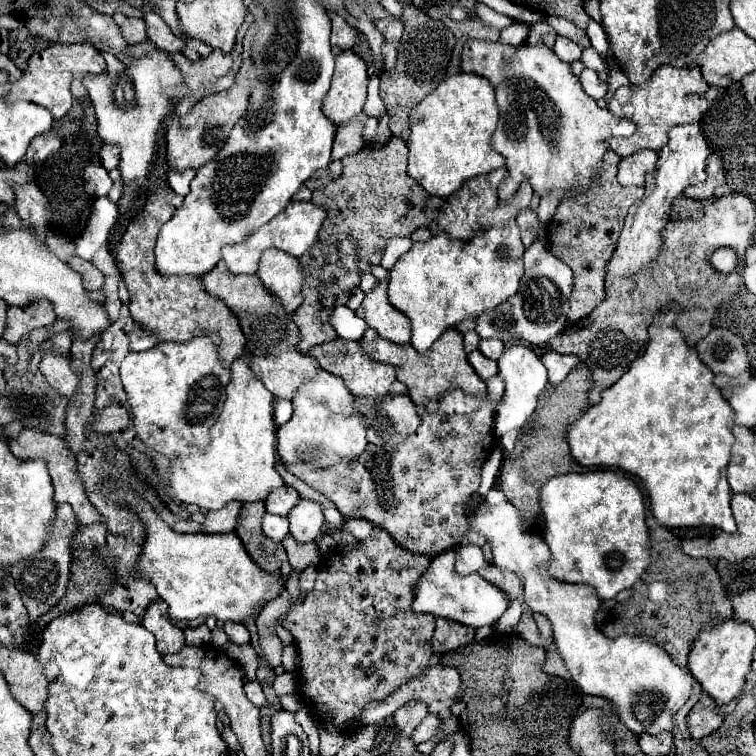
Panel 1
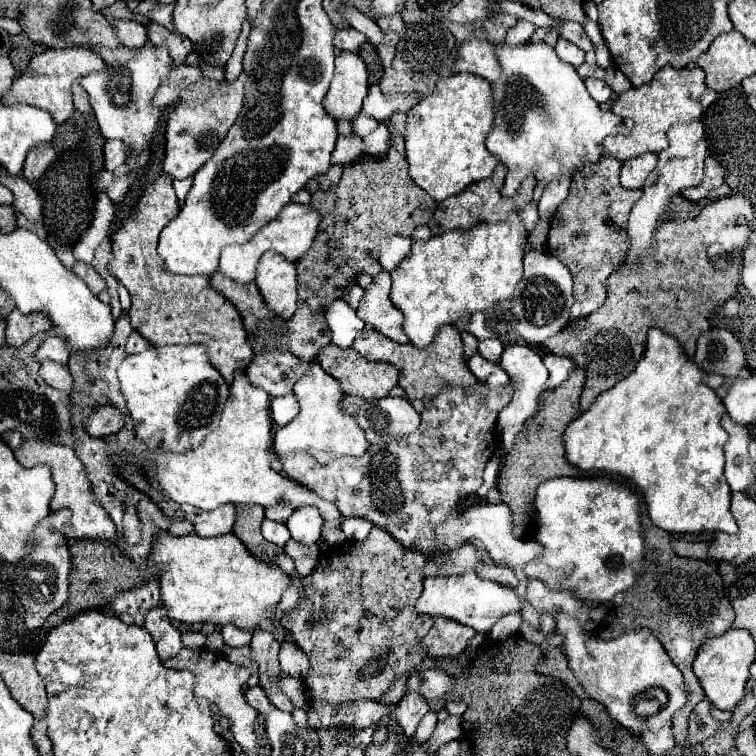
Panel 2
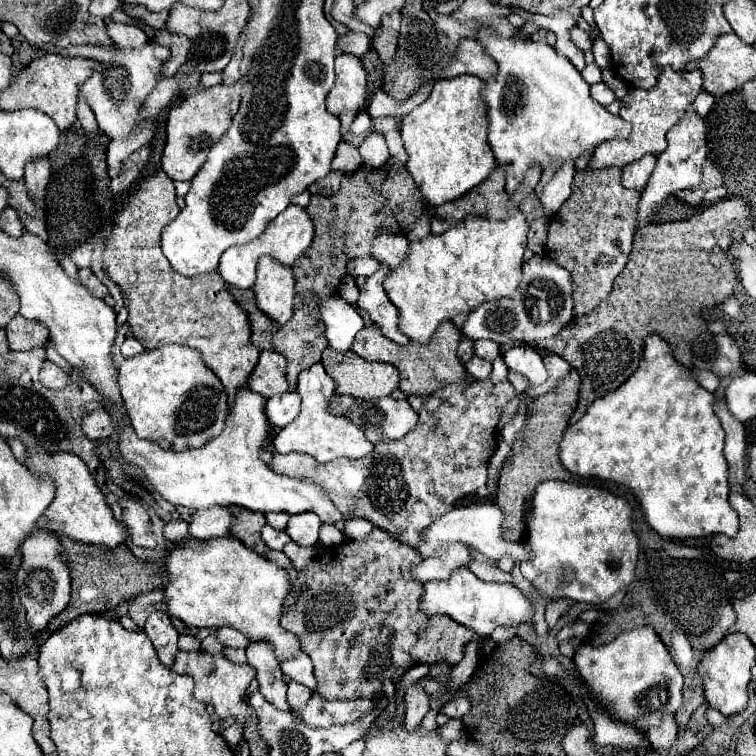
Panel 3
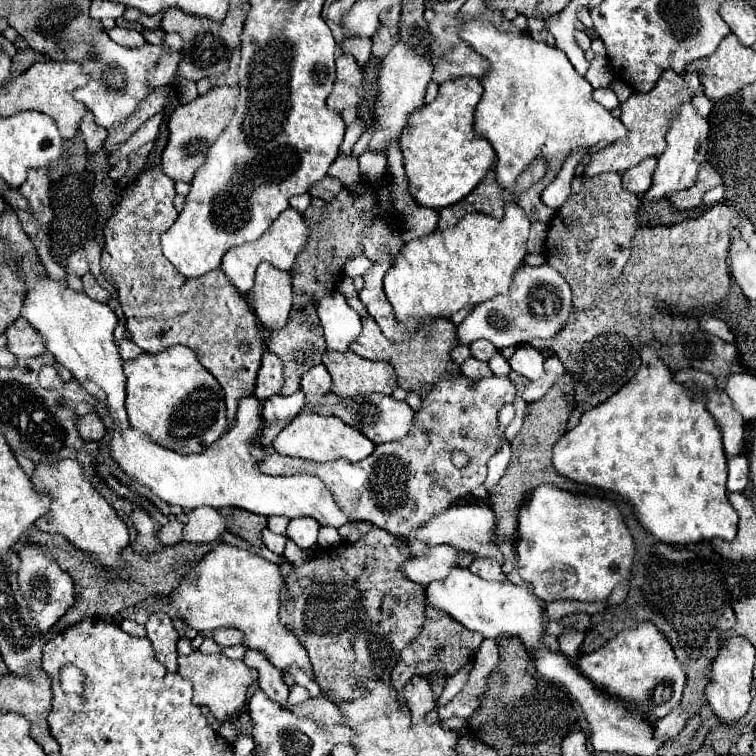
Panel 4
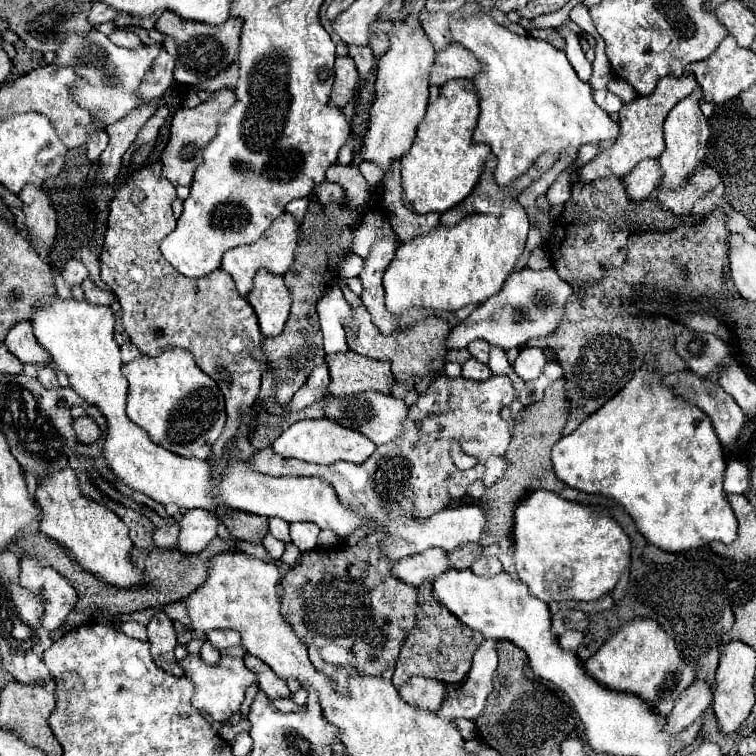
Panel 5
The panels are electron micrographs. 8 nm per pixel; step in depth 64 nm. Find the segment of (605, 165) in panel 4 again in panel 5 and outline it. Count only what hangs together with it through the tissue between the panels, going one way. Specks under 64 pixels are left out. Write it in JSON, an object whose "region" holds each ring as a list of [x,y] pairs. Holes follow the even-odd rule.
{"region":[[[684,74],[682,78],[662,78],[654,90],[654,94],[650,96],[640,96],[630,104],[624,104],[620,110],[620,136],[618,140],[602,150],[592,162],[588,162],[586,166],[582,166],[578,170],[578,176],[582,182],[594,182],[598,178],[624,178],[632,172],[632,168],[644,160],[644,158],[660,158],[662,150],[664,150],[664,136],[662,136],[662,124],[668,116],[668,112],[688,94],[692,94],[692,90],[698,87],[698,83],[694,80],[692,74]]]}

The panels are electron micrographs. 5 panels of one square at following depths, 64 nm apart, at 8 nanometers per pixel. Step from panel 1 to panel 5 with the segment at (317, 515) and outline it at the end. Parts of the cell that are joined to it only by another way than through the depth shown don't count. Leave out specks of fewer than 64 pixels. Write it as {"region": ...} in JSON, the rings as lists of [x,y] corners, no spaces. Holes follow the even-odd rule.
{"region":[[[298,522],[298,524],[290,524],[290,536],[292,542],[302,550],[314,550],[316,548],[316,538],[318,538],[318,526],[310,524],[310,522]]]}

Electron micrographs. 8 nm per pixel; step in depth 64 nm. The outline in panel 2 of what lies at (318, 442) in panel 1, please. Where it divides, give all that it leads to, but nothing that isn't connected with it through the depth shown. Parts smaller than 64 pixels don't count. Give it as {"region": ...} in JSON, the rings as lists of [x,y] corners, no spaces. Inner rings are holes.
{"region":[[[318,362],[312,364],[312,370],[304,376],[294,386],[294,394],[298,396],[300,402],[300,412],[298,416],[286,424],[284,428],[276,430],[274,434],[274,450],[278,456],[290,454],[294,450],[306,450],[312,454],[320,464],[328,464],[334,458],[340,456],[362,456],[370,442],[364,438],[364,430],[356,424],[356,420],[340,410],[340,400],[344,396],[340,384],[336,378],[326,374]]]}

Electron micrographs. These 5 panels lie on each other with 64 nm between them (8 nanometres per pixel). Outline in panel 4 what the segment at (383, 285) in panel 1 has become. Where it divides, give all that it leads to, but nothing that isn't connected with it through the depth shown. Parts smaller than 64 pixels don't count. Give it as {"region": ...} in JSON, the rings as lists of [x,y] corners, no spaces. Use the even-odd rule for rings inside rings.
{"region":[[[384,250],[380,258],[372,264],[372,268],[364,274],[364,288],[360,292],[360,300],[366,306],[368,314],[378,322],[382,334],[390,340],[398,340],[398,320],[392,314],[392,308],[386,304],[382,278],[392,266],[392,256]]]}

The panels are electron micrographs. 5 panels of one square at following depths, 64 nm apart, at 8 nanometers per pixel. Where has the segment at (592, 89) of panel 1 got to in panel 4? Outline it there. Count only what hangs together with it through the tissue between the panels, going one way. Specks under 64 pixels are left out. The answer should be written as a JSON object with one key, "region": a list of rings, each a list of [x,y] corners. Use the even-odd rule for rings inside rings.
{"region":[[[600,88],[600,90],[594,90],[594,100],[598,104],[602,104],[606,110],[614,110],[620,106],[620,100],[616,98],[616,94],[610,90],[610,88]]]}

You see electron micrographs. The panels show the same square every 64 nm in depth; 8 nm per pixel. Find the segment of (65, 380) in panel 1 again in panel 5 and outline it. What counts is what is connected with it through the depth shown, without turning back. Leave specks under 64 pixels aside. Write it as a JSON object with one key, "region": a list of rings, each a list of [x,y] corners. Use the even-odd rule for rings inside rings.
{"region":[[[42,366],[38,368],[38,380],[44,388],[58,388],[58,380],[56,380],[56,372],[50,366]]]}

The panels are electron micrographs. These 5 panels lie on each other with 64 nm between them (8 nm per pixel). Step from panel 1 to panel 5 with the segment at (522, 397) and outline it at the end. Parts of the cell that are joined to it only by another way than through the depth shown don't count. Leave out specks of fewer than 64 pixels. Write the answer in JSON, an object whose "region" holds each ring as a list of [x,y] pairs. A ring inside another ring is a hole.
{"region":[[[522,348],[520,356],[514,362],[514,370],[522,380],[534,380],[540,376],[544,364],[546,356],[542,348]]]}

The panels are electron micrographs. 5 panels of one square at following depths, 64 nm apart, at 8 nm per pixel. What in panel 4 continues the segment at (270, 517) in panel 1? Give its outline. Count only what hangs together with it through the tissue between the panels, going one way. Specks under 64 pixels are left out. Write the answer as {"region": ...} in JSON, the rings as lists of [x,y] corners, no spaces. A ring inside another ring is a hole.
{"region":[[[268,528],[262,532],[264,534],[264,546],[268,548],[268,550],[272,550],[274,554],[278,554],[278,556],[282,556],[282,552],[284,552],[284,544],[286,544],[286,536],[278,536],[278,534],[272,534]]]}

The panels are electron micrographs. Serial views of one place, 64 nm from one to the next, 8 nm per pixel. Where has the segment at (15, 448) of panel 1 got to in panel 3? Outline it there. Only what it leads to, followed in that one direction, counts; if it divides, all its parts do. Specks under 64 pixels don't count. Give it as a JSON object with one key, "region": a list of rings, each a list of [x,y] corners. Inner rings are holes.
{"region":[[[28,454],[26,460],[28,470],[32,470],[36,476],[50,476],[56,486],[56,496],[52,504],[46,508],[44,518],[46,524],[38,524],[44,530],[66,534],[68,538],[82,542],[82,544],[94,544],[104,548],[116,548],[126,540],[126,528],[114,518],[104,494],[98,490],[88,466],[74,454]]]}

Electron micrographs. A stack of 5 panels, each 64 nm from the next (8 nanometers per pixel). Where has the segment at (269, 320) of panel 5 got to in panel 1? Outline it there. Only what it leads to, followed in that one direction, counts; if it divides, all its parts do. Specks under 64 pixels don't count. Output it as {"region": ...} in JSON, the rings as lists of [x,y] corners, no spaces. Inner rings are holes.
{"region":[[[270,248],[260,258],[258,278],[262,280],[264,288],[282,302],[288,314],[296,312],[302,302],[302,274],[298,258],[290,258],[290,254]]]}

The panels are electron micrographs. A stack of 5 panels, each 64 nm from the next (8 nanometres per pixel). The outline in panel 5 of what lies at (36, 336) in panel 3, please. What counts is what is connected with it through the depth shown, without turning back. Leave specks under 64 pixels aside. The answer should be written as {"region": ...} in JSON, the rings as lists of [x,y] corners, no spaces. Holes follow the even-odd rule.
{"region":[[[30,322],[16,324],[8,332],[4,344],[14,356],[18,356],[18,360],[22,364],[42,364],[42,366],[46,366],[52,360],[50,354],[46,354],[46,350],[42,350],[42,346],[38,344],[38,340],[34,336],[34,328],[32,328]]]}

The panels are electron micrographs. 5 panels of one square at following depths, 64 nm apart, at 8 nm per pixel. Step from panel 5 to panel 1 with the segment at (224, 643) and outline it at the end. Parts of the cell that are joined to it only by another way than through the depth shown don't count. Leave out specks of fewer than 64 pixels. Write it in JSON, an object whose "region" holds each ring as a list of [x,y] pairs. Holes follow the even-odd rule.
{"region":[[[226,622],[224,632],[226,632],[226,636],[228,636],[228,640],[232,644],[248,644],[250,642],[250,632],[248,632],[248,628],[244,624]]]}

